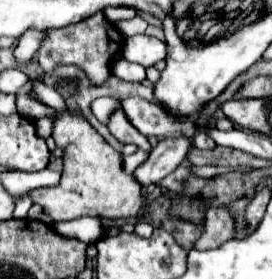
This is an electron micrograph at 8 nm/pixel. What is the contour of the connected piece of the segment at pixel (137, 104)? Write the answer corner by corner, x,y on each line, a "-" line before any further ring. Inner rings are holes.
142,98
122,100
122,110
130,124
144,136
162,136
168,134
188,134
194,136
196,124
192,118
172,118
164,108

